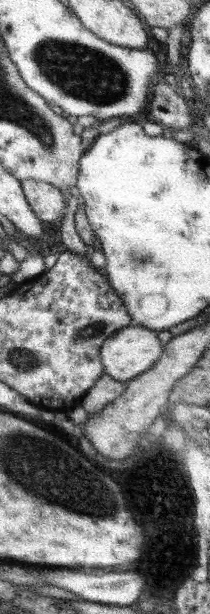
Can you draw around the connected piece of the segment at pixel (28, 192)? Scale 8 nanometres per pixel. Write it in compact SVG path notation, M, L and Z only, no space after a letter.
M34 179L21 181L23 193L30 208L43 222L52 222L63 218L65 208L72 199L48 182L38 182Z

